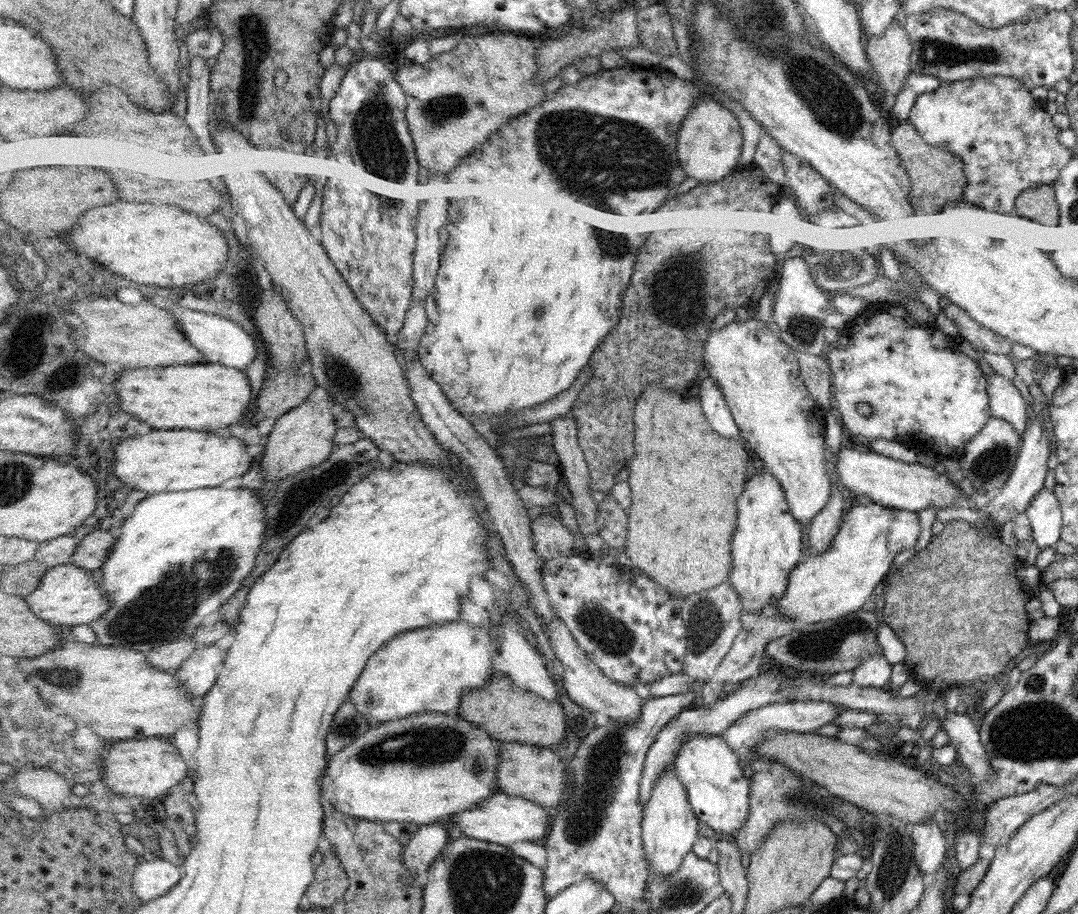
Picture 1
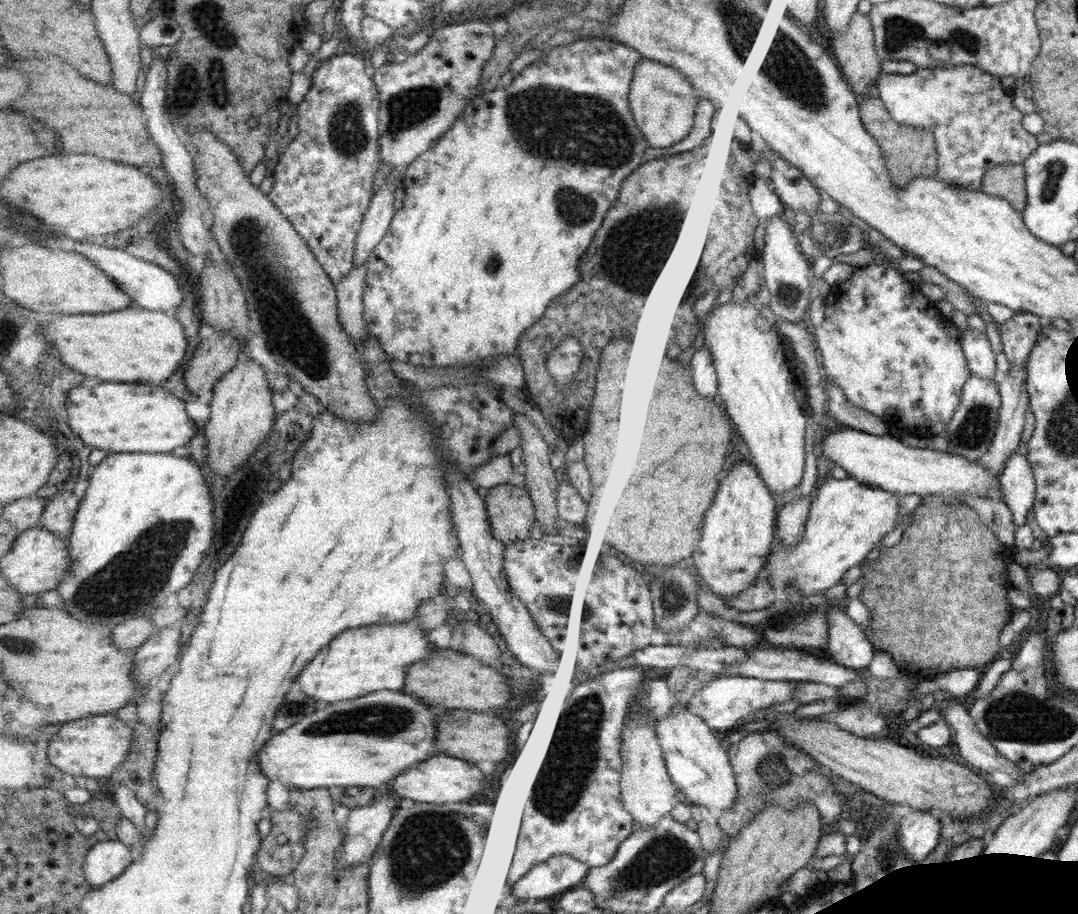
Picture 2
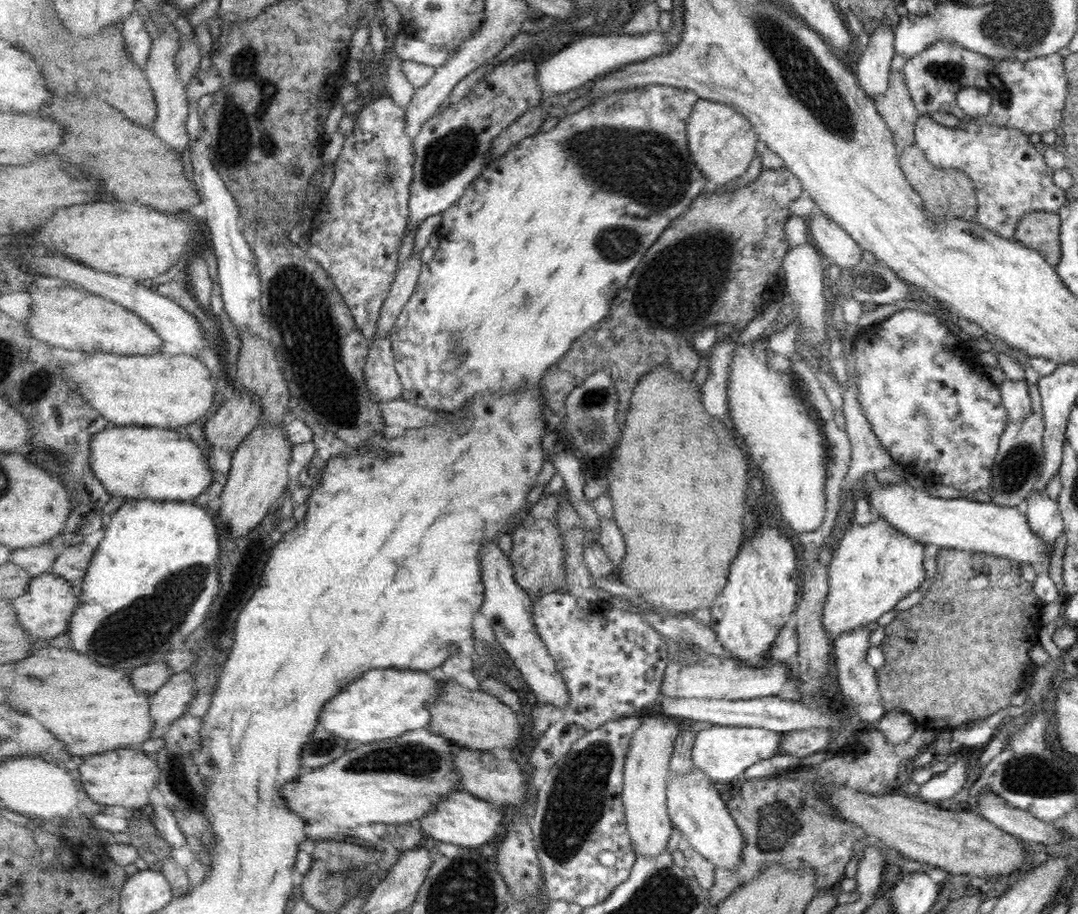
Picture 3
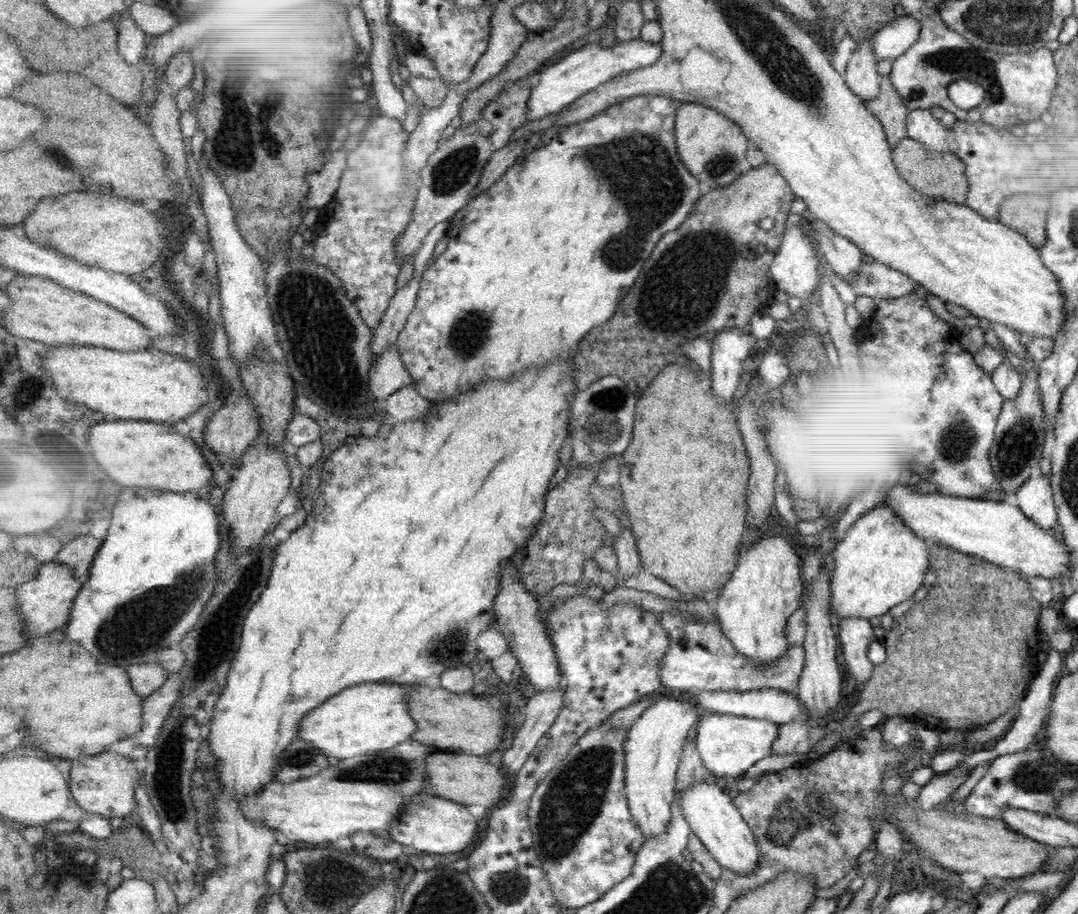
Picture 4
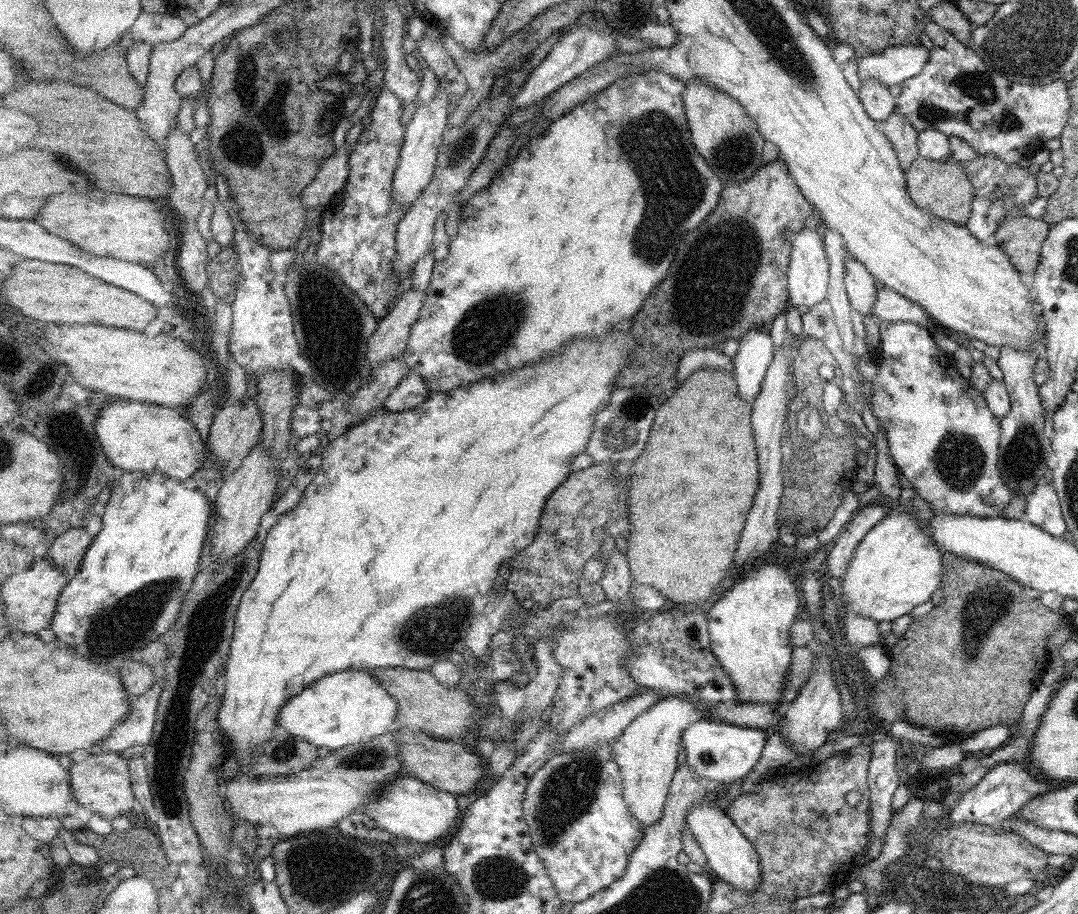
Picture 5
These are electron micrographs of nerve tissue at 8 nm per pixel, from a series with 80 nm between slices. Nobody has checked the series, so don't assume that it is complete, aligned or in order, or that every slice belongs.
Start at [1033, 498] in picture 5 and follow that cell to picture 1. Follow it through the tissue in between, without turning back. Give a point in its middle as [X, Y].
[1044, 513]

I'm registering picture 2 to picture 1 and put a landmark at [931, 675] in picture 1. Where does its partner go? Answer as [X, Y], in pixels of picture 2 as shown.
[916, 659]

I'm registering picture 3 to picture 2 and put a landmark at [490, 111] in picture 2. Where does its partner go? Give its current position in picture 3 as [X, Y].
[536, 151]

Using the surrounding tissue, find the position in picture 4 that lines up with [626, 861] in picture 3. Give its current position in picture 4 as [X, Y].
[629, 859]

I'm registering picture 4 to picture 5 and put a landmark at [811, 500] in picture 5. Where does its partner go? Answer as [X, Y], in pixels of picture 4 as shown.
[807, 485]

